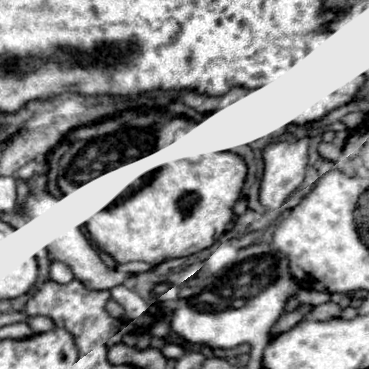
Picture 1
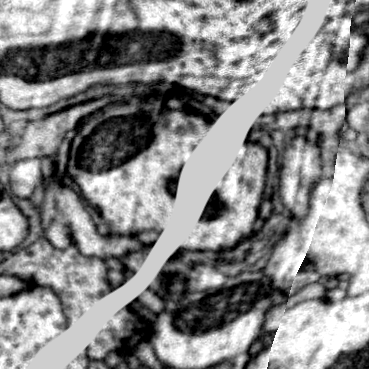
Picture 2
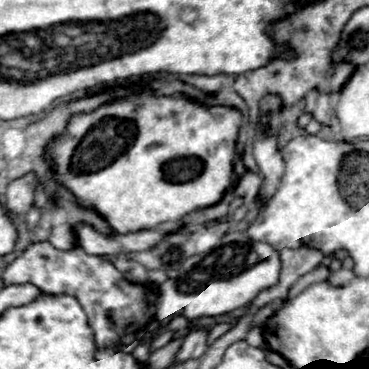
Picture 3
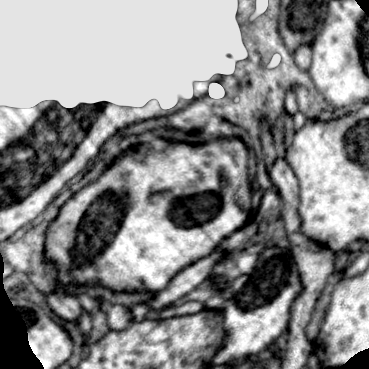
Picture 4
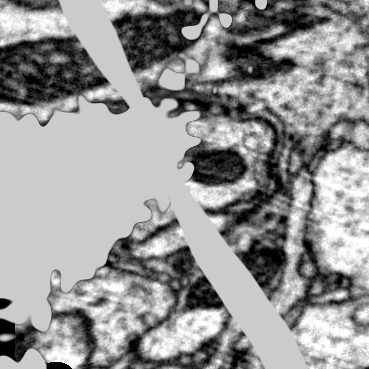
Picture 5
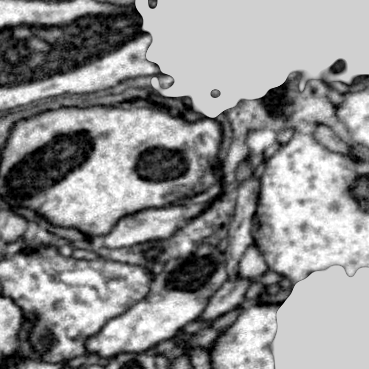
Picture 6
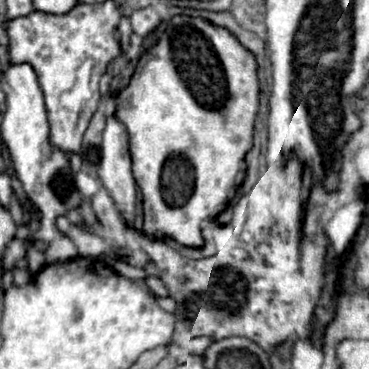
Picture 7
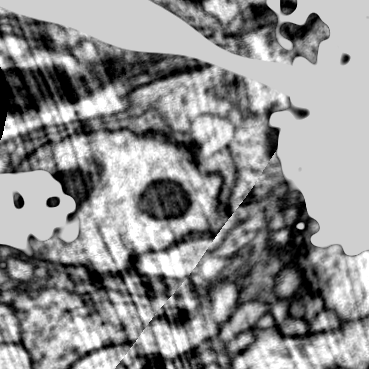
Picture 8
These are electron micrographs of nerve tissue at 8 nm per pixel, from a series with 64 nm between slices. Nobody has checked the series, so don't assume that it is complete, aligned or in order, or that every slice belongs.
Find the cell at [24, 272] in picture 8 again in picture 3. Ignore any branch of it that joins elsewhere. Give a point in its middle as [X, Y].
[20, 190]

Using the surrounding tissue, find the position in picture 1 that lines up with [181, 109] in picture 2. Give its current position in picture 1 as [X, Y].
[167, 122]

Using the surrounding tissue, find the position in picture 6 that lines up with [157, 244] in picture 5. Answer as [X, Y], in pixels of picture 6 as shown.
[124, 232]

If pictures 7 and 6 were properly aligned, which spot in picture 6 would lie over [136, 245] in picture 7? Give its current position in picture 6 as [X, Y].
[229, 192]

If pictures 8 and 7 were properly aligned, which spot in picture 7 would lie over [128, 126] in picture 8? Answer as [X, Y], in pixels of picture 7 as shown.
[255, 146]

